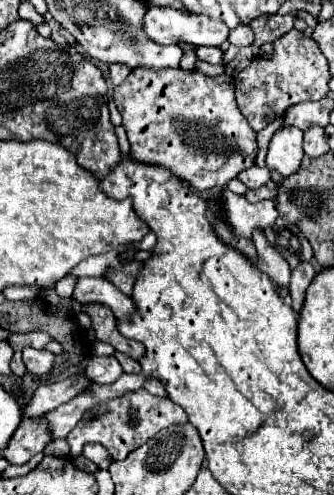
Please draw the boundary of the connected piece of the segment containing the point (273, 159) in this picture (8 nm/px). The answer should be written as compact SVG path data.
M281 127L275 131L269 153L267 167L279 171L283 177L293 175L303 159L303 131L297 127Z

